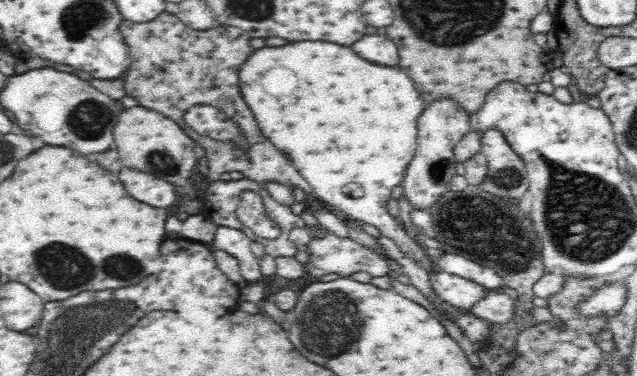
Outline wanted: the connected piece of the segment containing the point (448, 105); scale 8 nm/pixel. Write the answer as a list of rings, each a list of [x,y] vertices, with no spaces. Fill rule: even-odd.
[[[449,99],[428,104],[422,113],[422,119],[418,121],[418,149],[401,181],[403,195],[413,205],[413,211],[431,211],[434,203],[450,192],[450,183],[456,177],[454,149],[466,133],[473,131],[469,117],[457,103]]]

